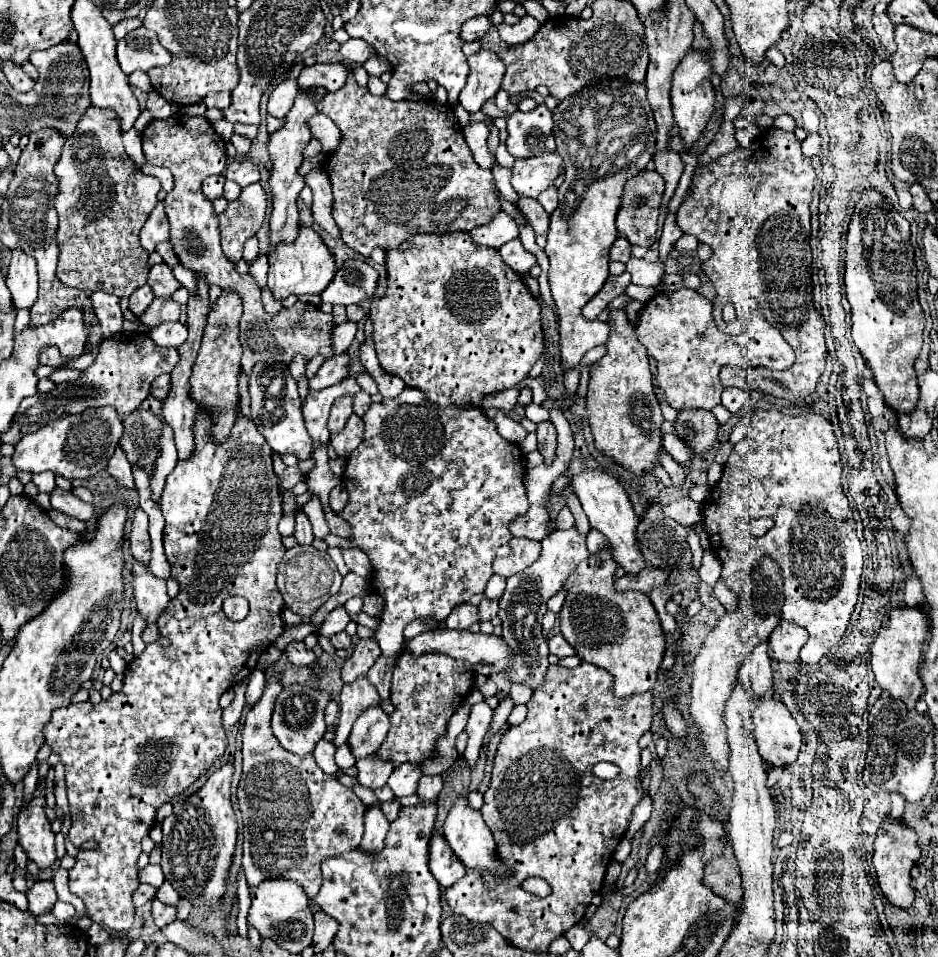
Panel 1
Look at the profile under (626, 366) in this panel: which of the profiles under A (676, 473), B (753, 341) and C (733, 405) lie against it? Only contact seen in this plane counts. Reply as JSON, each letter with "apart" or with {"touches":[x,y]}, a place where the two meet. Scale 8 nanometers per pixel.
{"A":{"touches":[657,456]},"B":{"touches":[640,341]},"C":"apart"}

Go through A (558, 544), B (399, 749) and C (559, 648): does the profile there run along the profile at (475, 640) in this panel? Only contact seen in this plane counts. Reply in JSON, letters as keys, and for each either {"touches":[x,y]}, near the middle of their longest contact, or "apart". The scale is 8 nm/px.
{"A":{"touches":[511,651]},"B":{"touches":[444,654]},"C":"apart"}

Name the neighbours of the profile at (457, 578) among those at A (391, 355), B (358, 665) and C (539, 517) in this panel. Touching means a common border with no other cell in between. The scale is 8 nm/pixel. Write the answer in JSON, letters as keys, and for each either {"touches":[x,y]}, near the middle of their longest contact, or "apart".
{"A":{"touches":[436,402]},"B":{"touches":[378,645]},"C":{"touches":[514,519]}}

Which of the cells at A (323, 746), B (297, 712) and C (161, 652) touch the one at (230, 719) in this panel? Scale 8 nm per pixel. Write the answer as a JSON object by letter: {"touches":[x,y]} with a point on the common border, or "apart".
{"A":"apart","B":"apart","C":{"touches":[221,720]}}

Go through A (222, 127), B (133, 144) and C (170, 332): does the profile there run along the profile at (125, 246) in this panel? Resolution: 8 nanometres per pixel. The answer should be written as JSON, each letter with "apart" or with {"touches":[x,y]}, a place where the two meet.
{"A":"apart","B":{"touches":[128,154]},"C":"apart"}

